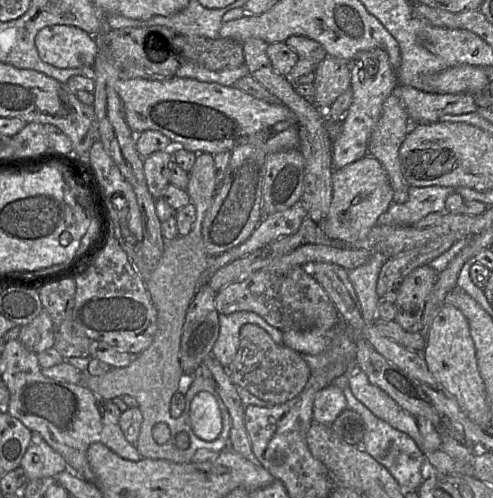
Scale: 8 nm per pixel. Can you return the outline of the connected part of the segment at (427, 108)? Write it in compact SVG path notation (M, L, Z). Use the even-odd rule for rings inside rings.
M399 85L398 95L412 123L433 123L444 115L477 111L474 98L467 93L438 94Z

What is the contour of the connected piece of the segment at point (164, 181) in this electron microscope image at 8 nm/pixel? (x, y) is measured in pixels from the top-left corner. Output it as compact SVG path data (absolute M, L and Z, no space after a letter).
M173 149L155 152L144 158L144 174L148 190L155 200L162 197L169 182L169 165Z

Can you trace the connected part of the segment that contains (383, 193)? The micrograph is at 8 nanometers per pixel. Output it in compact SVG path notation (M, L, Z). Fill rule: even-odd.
M365 155L332 175L332 200L320 226L330 239L354 242L363 238L378 224L379 217L393 203L393 189L383 165L371 155Z

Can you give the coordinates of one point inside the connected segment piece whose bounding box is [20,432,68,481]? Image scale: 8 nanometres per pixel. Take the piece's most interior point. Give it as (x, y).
(40, 460)

